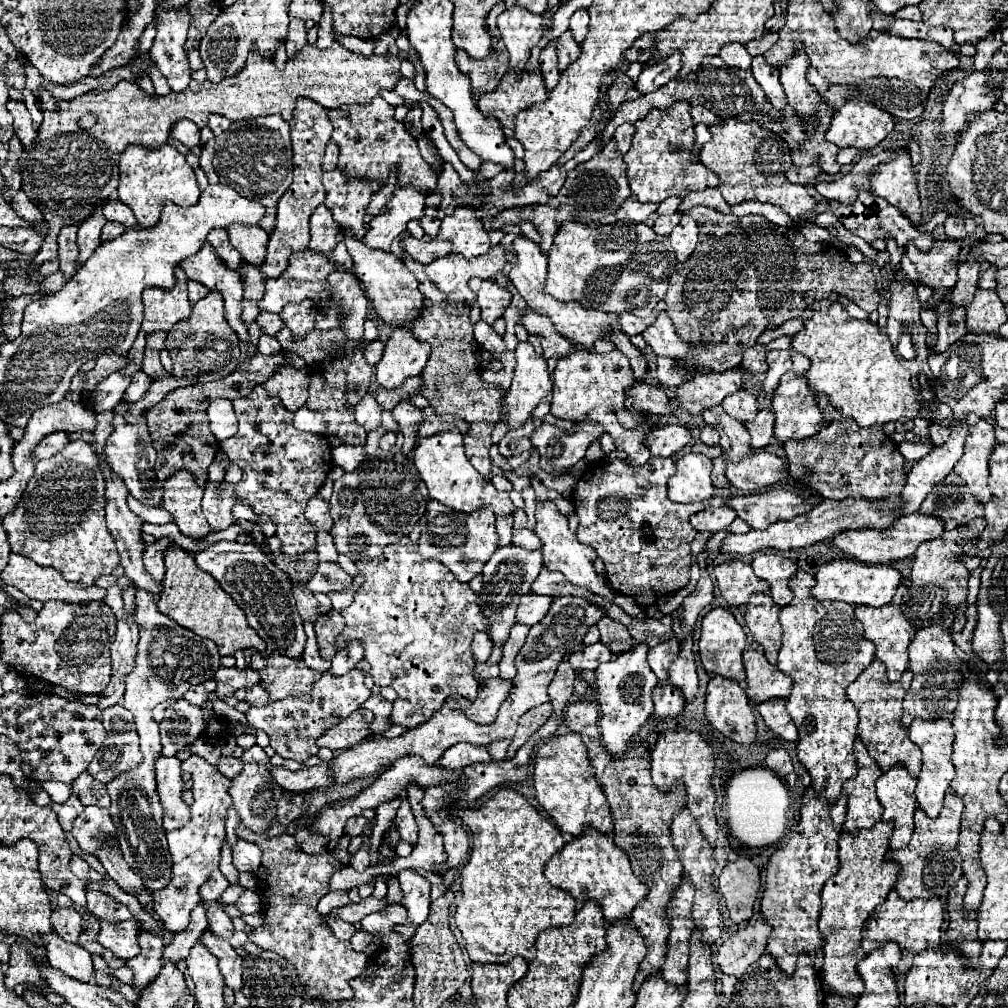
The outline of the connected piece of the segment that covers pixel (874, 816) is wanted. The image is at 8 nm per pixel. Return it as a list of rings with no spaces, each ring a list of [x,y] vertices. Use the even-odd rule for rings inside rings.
[[[856,739],[854,743],[854,753],[858,763],[858,775],[852,781],[846,781],[842,789],[842,793],[848,797],[846,823],[844,823],[844,831],[848,833],[872,827],[874,823],[880,821],[883,814],[883,807],[878,800],[875,787],[876,779],[882,775],[882,769],[868,755],[860,739]]]

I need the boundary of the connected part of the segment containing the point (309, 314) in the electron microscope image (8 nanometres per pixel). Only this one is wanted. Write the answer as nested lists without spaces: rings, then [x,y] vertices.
[[[302,301],[302,303],[290,303],[282,309],[280,319],[284,321],[284,325],[294,333],[294,335],[308,335],[314,329],[314,313],[316,309],[312,309],[314,303],[312,301]]]

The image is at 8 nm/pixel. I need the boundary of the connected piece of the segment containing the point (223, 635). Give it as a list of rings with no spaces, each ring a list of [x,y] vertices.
[[[170,545],[164,561],[166,575],[162,579],[158,611],[166,613],[178,625],[184,625],[196,635],[212,639],[218,645],[220,655],[234,655],[240,649],[256,649],[260,655],[266,656],[266,643],[258,637],[258,633],[254,633],[254,629],[250,629],[242,609],[230,601],[230,595],[214,581],[214,577],[210,577],[210,573],[198,569],[194,557],[188,551],[178,545]]]

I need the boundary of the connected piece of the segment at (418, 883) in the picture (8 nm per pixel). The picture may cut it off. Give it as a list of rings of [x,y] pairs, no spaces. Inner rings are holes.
[[[404,869],[398,873],[398,881],[402,885],[402,901],[400,905],[408,911],[408,917],[402,925],[396,925],[394,931],[406,937],[406,941],[412,939],[416,929],[426,921],[430,911],[431,885],[422,875],[414,873],[412,869]]]

